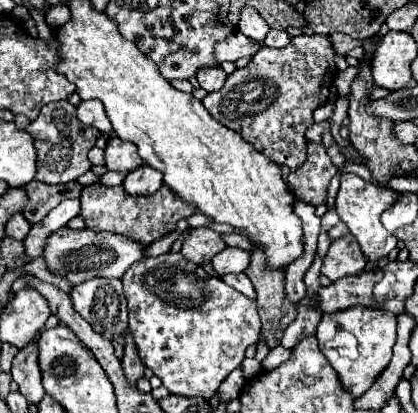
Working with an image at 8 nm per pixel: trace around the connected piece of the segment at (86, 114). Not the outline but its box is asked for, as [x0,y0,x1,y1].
[77,101,113,133]

